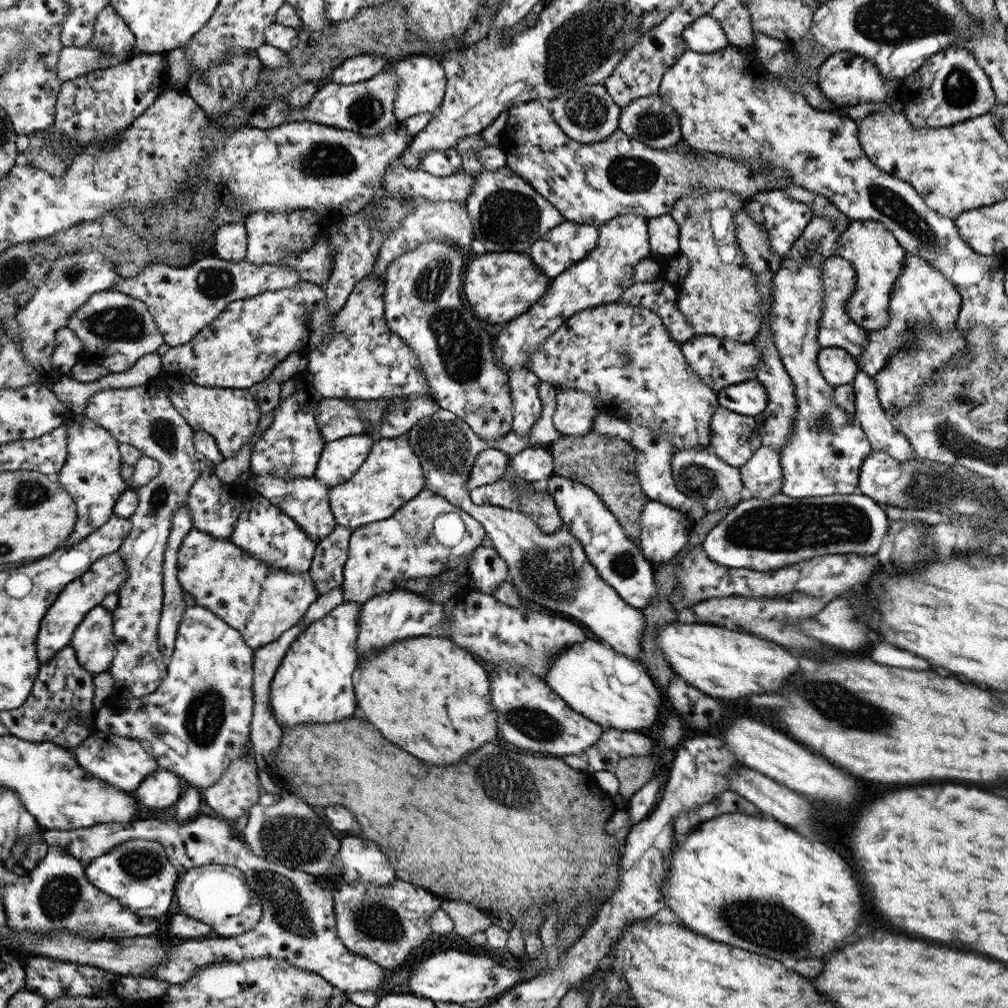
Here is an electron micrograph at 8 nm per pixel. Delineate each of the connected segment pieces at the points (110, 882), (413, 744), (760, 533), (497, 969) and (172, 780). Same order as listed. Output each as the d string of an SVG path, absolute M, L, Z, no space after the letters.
M129 840L117 844L110 852L88 862L85 875L96 888L117 897L126 908L138 916L147 917L168 912L170 896L174 894L174 888L177 888L174 880L178 880L176 866L170 864L165 846L149 840Z
M422 635L397 640L360 664L360 681L356 686L358 716L368 718L386 740L398 744L412 756L436 766L454 764L498 736L487 667L446 636Z
M781 492L767 500L750 498L742 500L706 535L703 546L705 555L728 568L752 568L774 571L801 560L810 560L824 554L874 554L888 530L888 517L884 506L872 498L854 492L849 495L833 494L822 497L794 498Z
M460 949L437 953L422 961L418 967L410 967L414 971L408 982L411 993L434 1002L462 1004L468 1000L484 1000L511 989L520 978L519 973L499 965L486 955L473 955Z
M161 767L132 792L134 798L142 804L142 808L148 808L148 810L168 808L180 798L182 793L180 778L176 773Z

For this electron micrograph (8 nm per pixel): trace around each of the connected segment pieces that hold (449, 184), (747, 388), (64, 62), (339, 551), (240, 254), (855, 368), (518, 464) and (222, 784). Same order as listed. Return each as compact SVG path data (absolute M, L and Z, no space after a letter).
M395 162L385 171L383 187L389 197L412 195L430 201L462 202L470 196L476 181L476 177L462 170L452 176L438 177Z
M756 379L726 386L716 393L720 407L746 416L755 417L768 404L766 389Z
M64 46L58 59L57 75L61 82L66 82L68 79L106 66L111 66L111 60L106 53L88 47Z
M337 525L332 534L317 544L309 573L310 578L316 581L317 592L322 595L342 584L352 531L351 528Z
M244 223L220 226L214 238L212 255L230 262L240 262L247 256L247 233Z
M822 347L817 363L826 382L834 387L851 383L860 371L857 359L843 348Z
M530 446L512 456L511 465L516 476L528 483L549 479L554 475L555 464L548 446Z
M244 759L233 760L220 780L202 790L203 800L217 816L235 821L259 804L261 790L257 768Z

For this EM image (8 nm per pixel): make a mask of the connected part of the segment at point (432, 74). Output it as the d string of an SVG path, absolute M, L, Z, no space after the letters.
M419 54L403 61L398 61L395 68L398 81L395 100L395 117L405 121L414 115L437 113L447 89L447 76L441 60L431 55Z

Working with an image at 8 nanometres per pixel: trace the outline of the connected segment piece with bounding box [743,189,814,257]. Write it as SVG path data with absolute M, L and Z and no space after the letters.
M783 189L754 193L744 198L743 208L756 223L764 226L764 229L768 231L770 251L776 257L782 257L791 251L814 215L813 210L807 204L790 198Z

